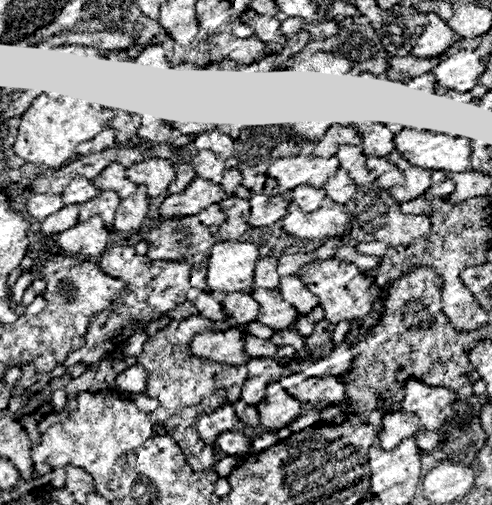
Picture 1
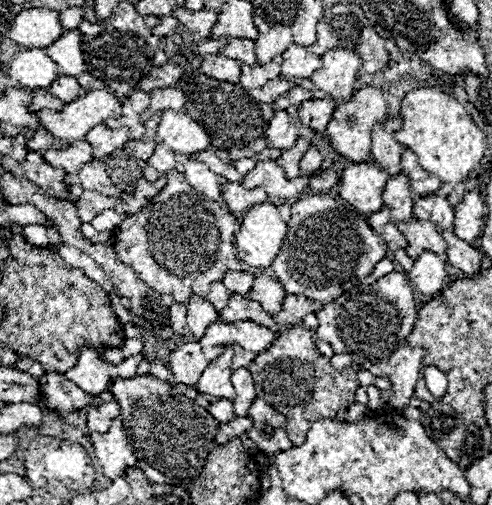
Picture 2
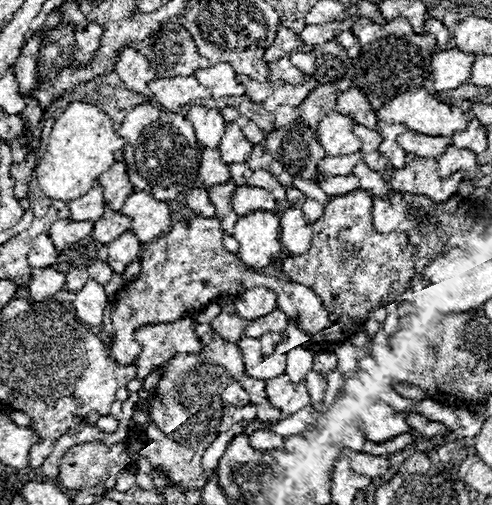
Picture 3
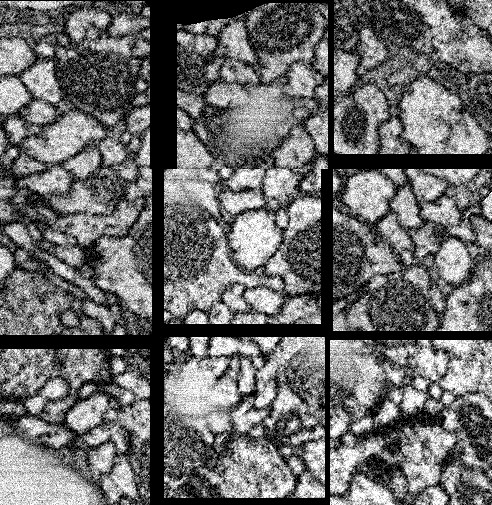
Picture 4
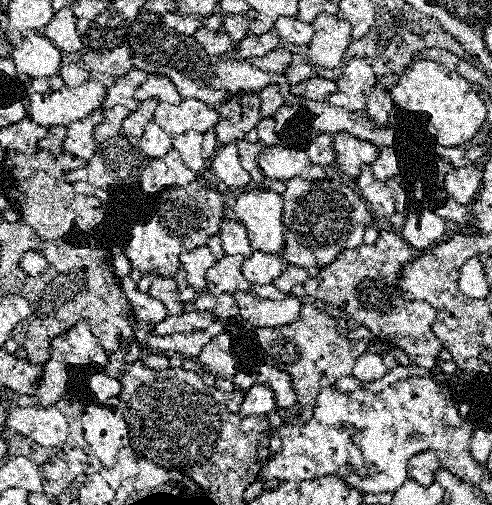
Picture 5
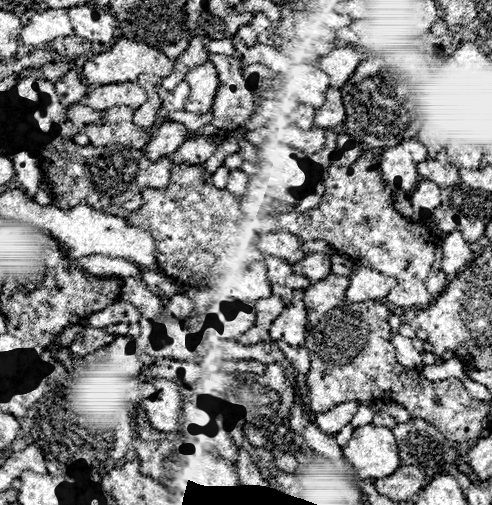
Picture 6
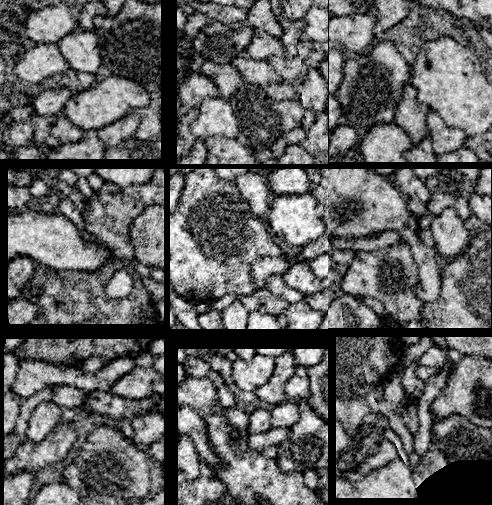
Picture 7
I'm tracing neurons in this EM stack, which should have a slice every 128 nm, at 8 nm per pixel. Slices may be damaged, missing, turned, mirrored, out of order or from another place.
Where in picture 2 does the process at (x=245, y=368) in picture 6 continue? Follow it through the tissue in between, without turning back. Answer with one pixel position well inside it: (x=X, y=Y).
(x=242, y=381)

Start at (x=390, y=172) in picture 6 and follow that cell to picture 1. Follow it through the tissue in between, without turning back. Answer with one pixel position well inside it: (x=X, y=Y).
(x=154, y=174)

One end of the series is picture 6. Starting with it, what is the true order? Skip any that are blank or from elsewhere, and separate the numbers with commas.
6, 3, 7, 4, 2, 5, 1

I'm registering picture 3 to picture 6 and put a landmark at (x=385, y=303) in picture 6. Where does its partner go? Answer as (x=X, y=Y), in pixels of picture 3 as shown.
(x=161, y=362)

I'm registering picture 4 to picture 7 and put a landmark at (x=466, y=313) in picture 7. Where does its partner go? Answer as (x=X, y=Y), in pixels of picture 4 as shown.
(x=466, y=355)

